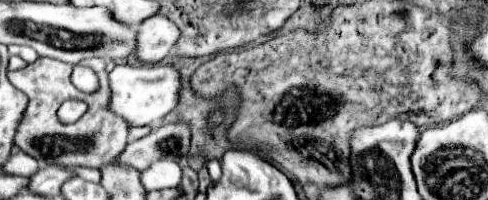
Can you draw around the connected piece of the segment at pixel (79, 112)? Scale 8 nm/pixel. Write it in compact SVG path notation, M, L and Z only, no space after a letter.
M69 100L69 102L65 102L59 108L59 120L63 120L63 122L77 122L85 114L85 110L87 110L87 106L83 102Z

